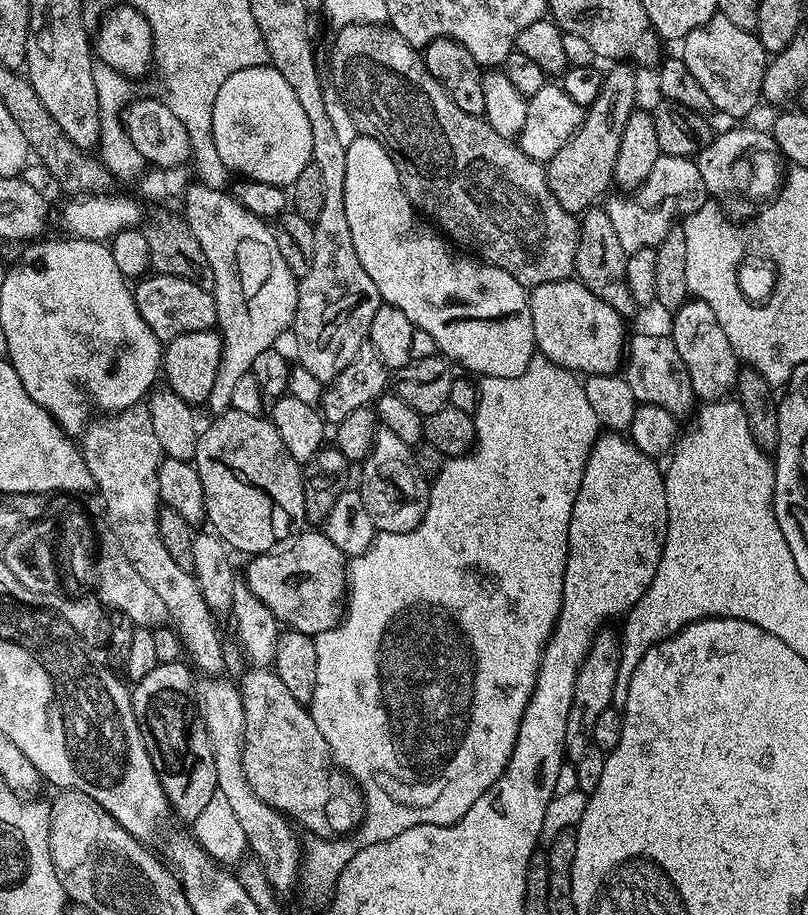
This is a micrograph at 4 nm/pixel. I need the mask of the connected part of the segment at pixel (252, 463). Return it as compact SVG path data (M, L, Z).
M229 408L219 413L208 429L199 433L196 442L194 463L198 478L202 478L204 515L211 531L224 541L229 549L237 548L247 554L273 551L292 539L305 527L304 519L304 474L302 466L290 458L290 450L282 446L278 430L274 430L271 419L263 415L242 414L242 410Z

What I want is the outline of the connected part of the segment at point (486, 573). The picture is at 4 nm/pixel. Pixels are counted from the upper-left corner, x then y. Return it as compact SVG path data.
M537 355L522 374L514 378L498 378L497 376L485 376L479 381L476 392L476 406L474 409L474 447L462 456L453 456L445 459L444 465L435 476L431 477L428 490L428 509L422 518L422 522L409 532L382 532L372 537L372 545L360 556L353 556L346 564L346 607L343 609L340 623L335 624L330 630L320 632L316 637L316 654L318 656L318 678L314 678L314 694L310 711L322 738L328 743L328 750L332 754L335 767L343 770L356 781L359 789L364 794L364 818L362 821L362 838L364 844L373 844L394 838L402 834L402 830L410 830L414 826L423 824L452 824L478 798L490 785L504 773L504 767L508 765L510 754L516 745L518 738L518 726L522 722L522 714L528 705L528 699L532 688L536 684L536 675L540 669L540 656L544 653L544 643L552 635L552 628L556 624L556 618L560 613L562 602L562 586L564 585L564 571L566 570L566 558L568 557L568 531L570 530L570 514L574 506L574 498L578 494L578 486L582 486L582 470L586 466L586 458L592 449L592 443L596 437L601 435L602 425L598 414L590 406L586 398L586 390L581 377L575 372L568 372L562 366L550 362L545 356Z

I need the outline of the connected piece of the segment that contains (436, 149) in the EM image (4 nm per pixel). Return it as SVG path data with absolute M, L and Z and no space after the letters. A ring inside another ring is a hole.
M351 24L339 29L335 34L337 35L336 41L332 44L332 84L336 87L335 95L343 102L350 118L356 123L357 133L361 136L373 136L378 142L382 142L382 146L390 154L394 166L398 166L398 178L402 182L404 193L408 196L412 207L423 213L445 237L451 238L461 249L475 254L486 264L506 270L506 274L513 276L515 280L524 285L525 289L531 290L537 288L539 284L569 279L576 270L576 251L580 245L581 221L573 213L567 212L558 202L558 198L552 196L545 165L526 155L520 149L519 143L498 134L498 130L491 128L487 120L474 114L466 114L466 110L454 106L450 94L446 94L446 90L440 82L426 70L423 55L417 49L411 48L406 42L406 38L402 38L402 34L395 32L391 26Z

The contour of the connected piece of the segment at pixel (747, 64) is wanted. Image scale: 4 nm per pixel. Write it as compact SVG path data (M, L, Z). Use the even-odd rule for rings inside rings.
M717 14L710 18L710 22L698 26L698 30L690 30L690 34L682 41L682 47L684 47L682 57L686 66L690 68L690 73L698 78L703 90L706 90L716 112L725 112L728 116L748 116L755 110L756 103L761 103L763 75L766 74L770 53L762 46L755 31L734 26L730 18Z

